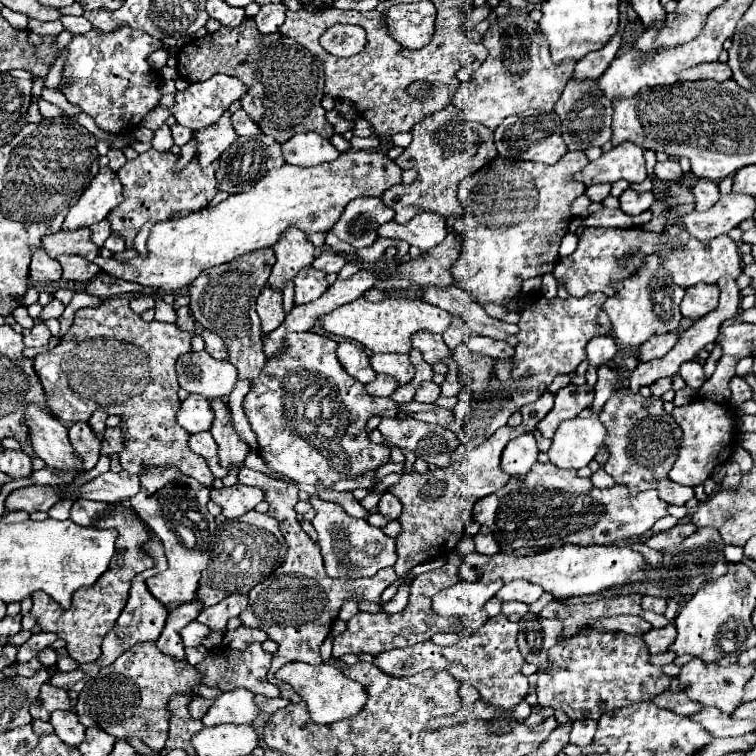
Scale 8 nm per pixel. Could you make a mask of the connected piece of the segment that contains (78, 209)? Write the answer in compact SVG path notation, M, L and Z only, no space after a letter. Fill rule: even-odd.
M100 167L90 187L82 193L74 207L70 207L62 229L76 231L90 227L102 221L114 207L118 207L118 203L122 203L122 199L122 183L118 181L116 173L110 171L110 167Z

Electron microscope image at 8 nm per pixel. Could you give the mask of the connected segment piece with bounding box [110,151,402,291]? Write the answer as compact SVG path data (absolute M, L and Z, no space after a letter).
M348 151L348 153L342 153L336 161L332 161L332 163L322 163L322 165L316 165L316 167L308 167L308 169L304 169L304 167L290 167L290 165L284 165L282 169L272 169L272 171L268 171L250 191L246 191L246 193L236 193L236 195L230 195L228 199L224 199L222 203L218 203L218 205L214 205L214 207L206 207L206 209L202 209L202 211L198 211L198 213L192 213L192 215L188 215L188 217L182 217L182 219L168 219L168 221L162 221L162 223L156 223L154 227L152 227L152 231L150 231L150 237L148 237L148 255L144 255L144 257L134 257L132 261L128 261L128 263L124 263L124 261L118 261L118 265L116 265L116 273L110 273L110 275L114 275L116 279L124 279L124 281L132 281L132 283L140 283L140 285L144 285L144 287L150 287L150 289L164 289L164 291L176 291L176 289L182 289L182 287L188 287L204 269L208 269L208 267L214 267L214 265L222 265L222 263L228 263L228 261L232 261L232 259L236 259L236 257L240 257L240 255L244 255L244 253L250 253L250 251L256 251L256 249L262 249L262 247L272 247L276 241L278 241L278 237L282 235L282 231L286 231L288 227L298 227L300 231L304 231L306 235L310 235L310 233L320 233L320 231L330 231L332 227L334 227L334 223L340 219L340 215L342 215L342 211L344 211L344 207L352 201L352 199L356 199L356 197L380 197L386 189L390 189L392 185L398 185L402 181L402 169L398 167L398 165L394 165L392 163L392 159L386 155L386 153L380 153L380 151Z

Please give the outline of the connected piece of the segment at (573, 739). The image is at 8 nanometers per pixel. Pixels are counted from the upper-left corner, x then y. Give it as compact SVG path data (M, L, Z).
M584 719L584 721L574 721L572 723L572 733L570 733L570 743L586 747L592 743L592 737L596 733L596 721Z

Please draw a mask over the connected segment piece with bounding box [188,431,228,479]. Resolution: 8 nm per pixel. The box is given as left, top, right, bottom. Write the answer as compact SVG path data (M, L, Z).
M202 431L202 433L196 433L196 435L190 435L190 449L192 451L196 451L198 455L202 455L204 459L206 459L206 463L208 463L208 467L210 467L210 471L212 471L212 475L214 477L218 477L218 479L222 479L222 477L226 477L226 467L222 467L220 463L218 463L218 453L216 453L216 449L218 449L218 445L216 445L216 441L210 437L210 431Z

